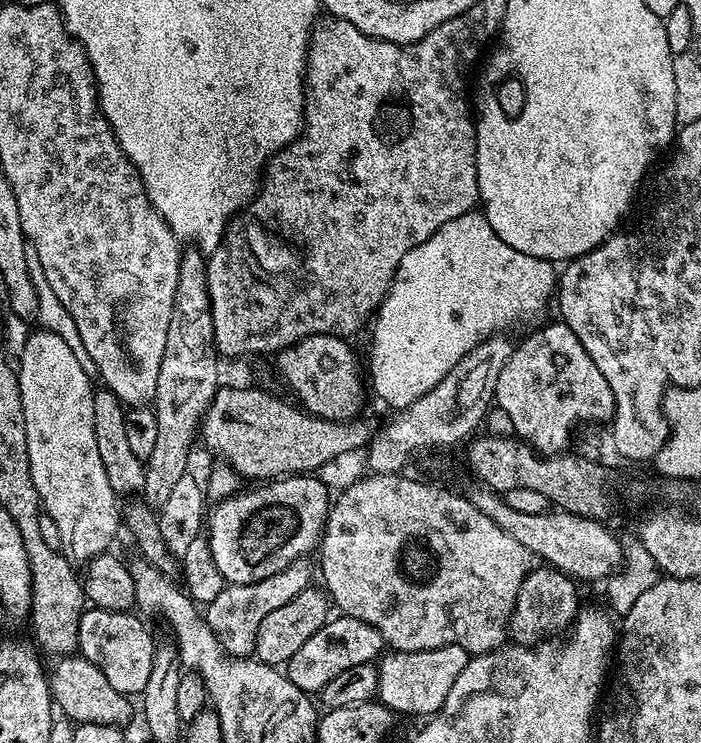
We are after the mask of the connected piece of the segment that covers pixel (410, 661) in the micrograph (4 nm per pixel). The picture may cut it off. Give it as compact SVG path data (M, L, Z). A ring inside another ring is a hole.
M457 644L442 646L434 650L418 650L417 652L389 651L378 664L380 670L379 703L385 704L397 714L413 712L416 716L431 718L443 708L446 694L450 694L454 681L457 680L458 674L462 674L469 659L469 652Z

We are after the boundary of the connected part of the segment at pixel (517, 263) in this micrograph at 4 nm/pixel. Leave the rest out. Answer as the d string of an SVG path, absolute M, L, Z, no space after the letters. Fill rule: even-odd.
M473 210L462 214L462 218L454 218L450 222L446 222L446 226L442 226L433 236L426 238L426 242L422 242L422 246L414 246L414 250L410 250L410 254L406 254L406 258L402 258L396 271L396 277L388 287L388 294L380 303L374 317L374 323L371 325L371 328L373 327L372 388L376 391L377 398L385 400L392 410L410 407L415 400L422 398L422 394L434 390L434 386L438 386L438 382L442 382L442 378L446 378L446 374L450 374L450 370L454 370L454 366L458 366L458 362L462 362L464 355L470 350L474 350L474 346L481 344L486 337L503 333L504 327L514 323L519 316L538 315L547 306L548 300L550 304L558 288L558 272L557 269L552 268L555 267L551 260L534 258L530 254L522 254L522 250L514 250L514 246L506 246L506 242L502 242L502 238L498 238L498 234L494 234L490 222L479 211Z

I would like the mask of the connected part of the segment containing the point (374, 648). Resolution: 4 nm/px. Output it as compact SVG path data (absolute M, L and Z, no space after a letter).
M340 614L337 617L337 620L329 619L312 637L307 638L288 660L286 675L290 682L294 682L294 686L298 686L298 690L319 694L326 686L326 682L338 678L338 674L350 670L350 666L371 664L385 651L386 645L382 634L374 626L353 616Z

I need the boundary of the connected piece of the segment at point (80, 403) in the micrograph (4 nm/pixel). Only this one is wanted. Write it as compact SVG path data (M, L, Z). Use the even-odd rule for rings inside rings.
M47 330L33 331L24 343L24 348L18 353L18 375L20 377L20 397L22 398L22 414L24 415L24 425L26 426L26 454L28 455L28 465L30 466L30 478L34 482L34 490L38 490L40 503L43 511L54 522L58 522L58 534L62 537L62 546L60 551L64 557L72 561L73 565L84 566L88 561L93 560L95 556L101 556L109 551L113 546L112 539L116 536L116 531L122 528L122 508L118 503L116 491L110 486L110 478L106 478L106 469L102 467L102 457L98 454L98 441L94 439L94 380L93 377L82 370L78 363L78 358L74 358L74 353L70 351L70 346L58 338L58 334Z

